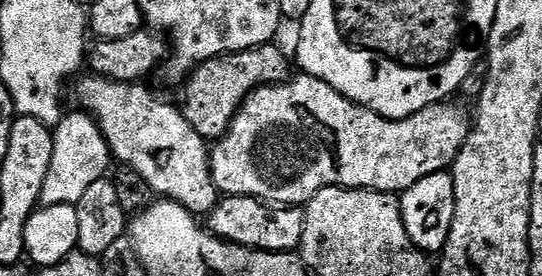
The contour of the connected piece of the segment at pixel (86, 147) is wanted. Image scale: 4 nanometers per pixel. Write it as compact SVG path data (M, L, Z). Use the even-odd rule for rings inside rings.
M66 113L54 127L52 144L52 160L48 174L45 176L41 202L43 206L71 205L81 200L94 181L102 179L103 169L113 162L112 153L105 136L99 130L99 124L90 113Z

